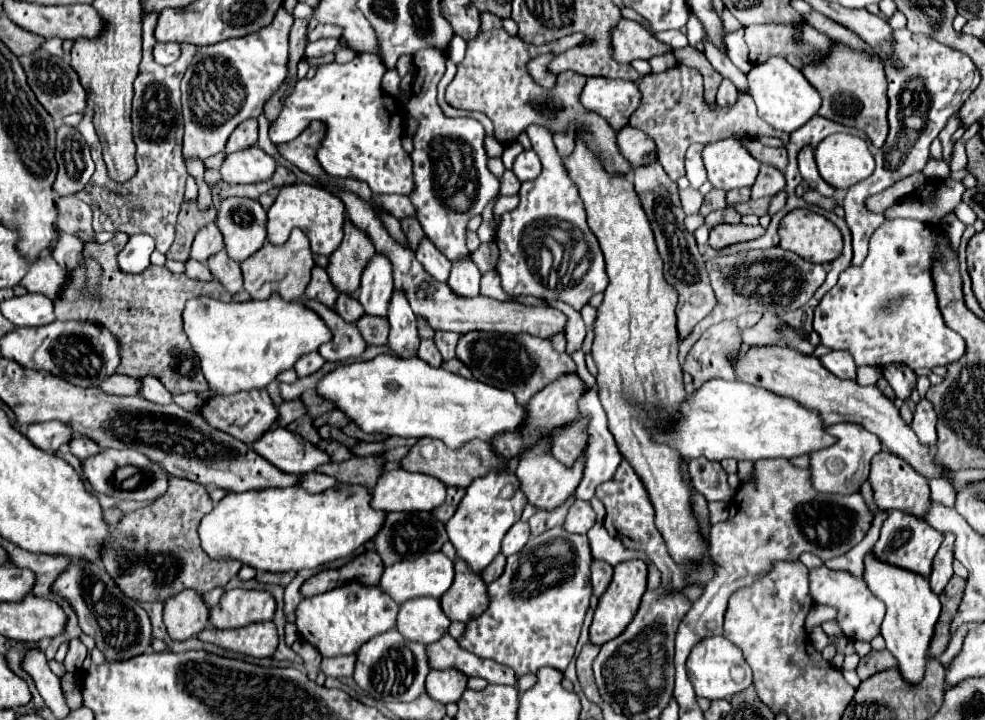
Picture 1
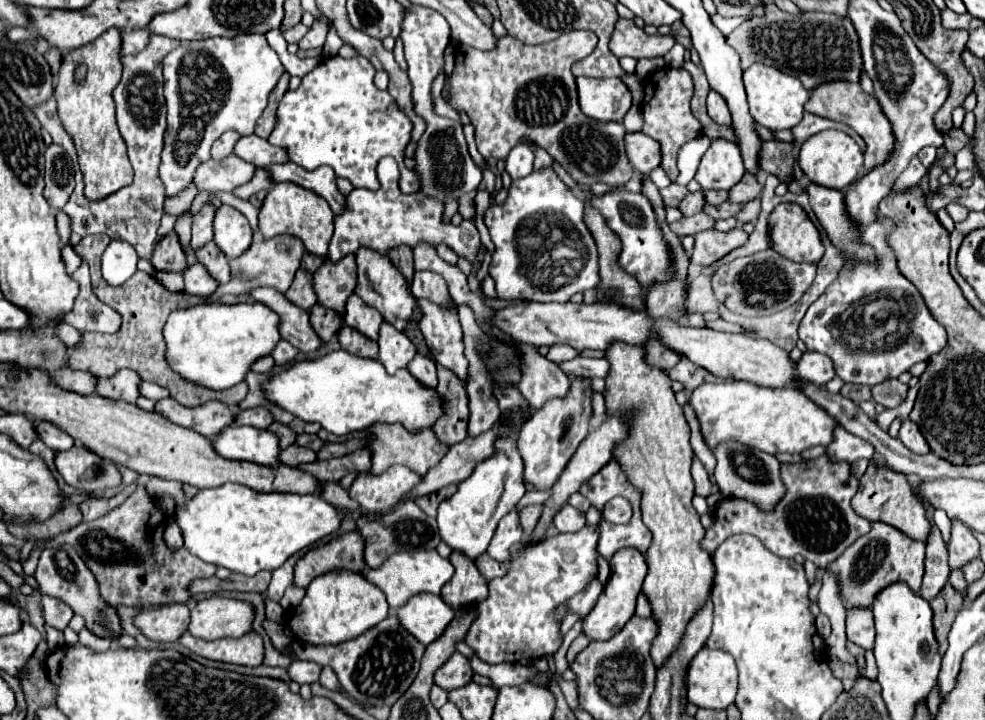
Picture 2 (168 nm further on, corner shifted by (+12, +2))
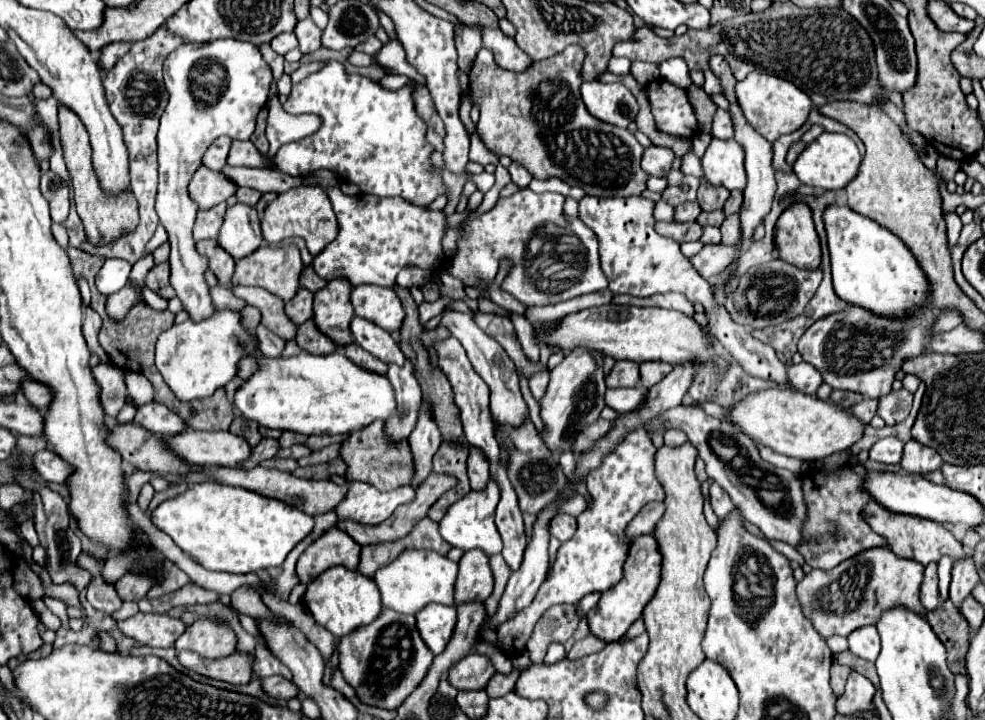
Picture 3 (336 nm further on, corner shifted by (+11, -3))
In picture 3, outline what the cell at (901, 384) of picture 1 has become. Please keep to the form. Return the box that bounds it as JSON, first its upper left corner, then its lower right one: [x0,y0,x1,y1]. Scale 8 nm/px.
[877,389,913,425]

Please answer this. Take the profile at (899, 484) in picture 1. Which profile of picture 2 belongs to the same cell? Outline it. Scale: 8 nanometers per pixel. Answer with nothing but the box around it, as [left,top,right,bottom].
[852,464,930,540]

